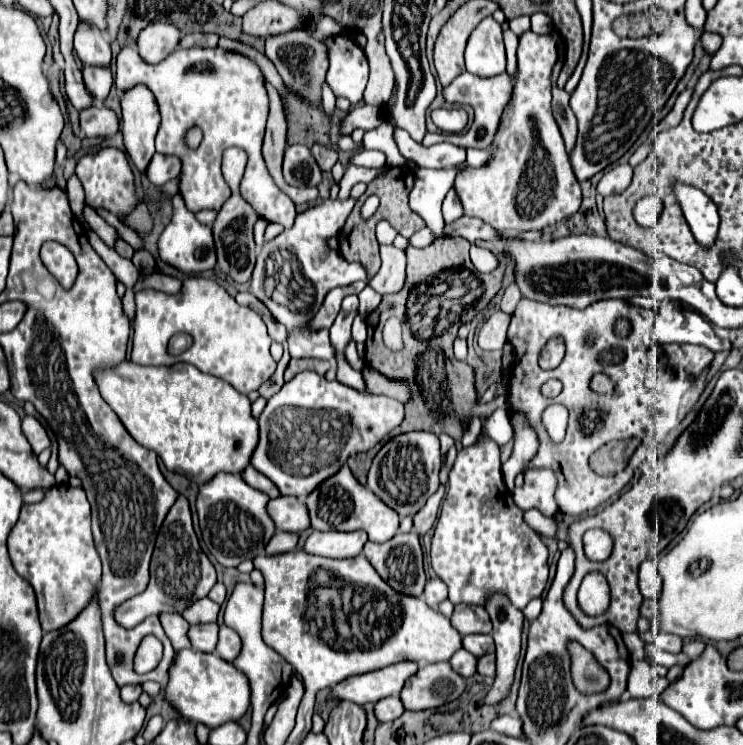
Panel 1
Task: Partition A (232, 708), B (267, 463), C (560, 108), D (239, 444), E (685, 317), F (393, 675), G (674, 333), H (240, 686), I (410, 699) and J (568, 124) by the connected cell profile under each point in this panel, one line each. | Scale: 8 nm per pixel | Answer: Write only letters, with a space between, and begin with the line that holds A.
A H
B
C J
D
E G
F
I

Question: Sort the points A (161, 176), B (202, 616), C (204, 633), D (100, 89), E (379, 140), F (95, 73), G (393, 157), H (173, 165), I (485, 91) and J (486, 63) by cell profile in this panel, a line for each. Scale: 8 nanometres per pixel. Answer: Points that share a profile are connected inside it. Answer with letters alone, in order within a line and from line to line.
A H
B
C
D F
E G
I
J

